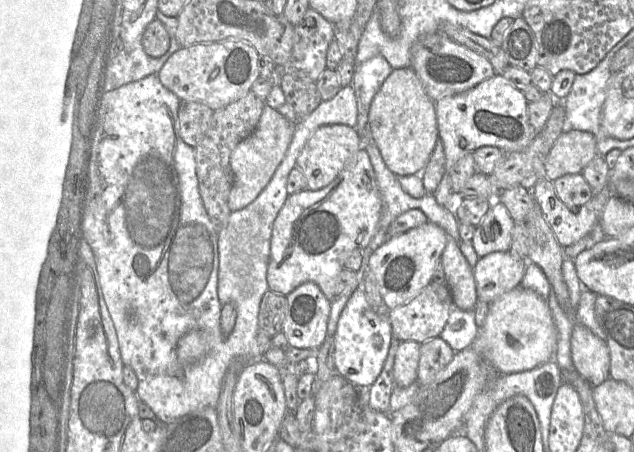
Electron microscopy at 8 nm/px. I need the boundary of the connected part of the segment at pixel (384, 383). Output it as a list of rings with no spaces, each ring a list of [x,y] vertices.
[[[394,339],[391,343],[383,369],[375,382],[367,389],[359,390],[359,398],[371,409],[383,413],[389,412],[390,397],[394,390],[393,365],[398,345],[401,341]]]

